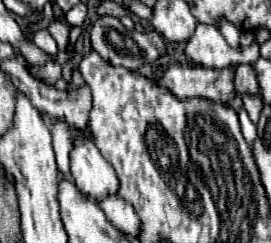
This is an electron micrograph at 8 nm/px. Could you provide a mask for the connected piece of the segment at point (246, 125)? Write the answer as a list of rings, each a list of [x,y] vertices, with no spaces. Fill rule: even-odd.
[[[239,109],[239,111],[237,111],[237,115],[239,115],[241,133],[243,133],[245,141],[251,145],[251,141],[255,141],[255,123],[249,119],[249,115],[247,115],[247,111],[245,111],[245,109]]]

